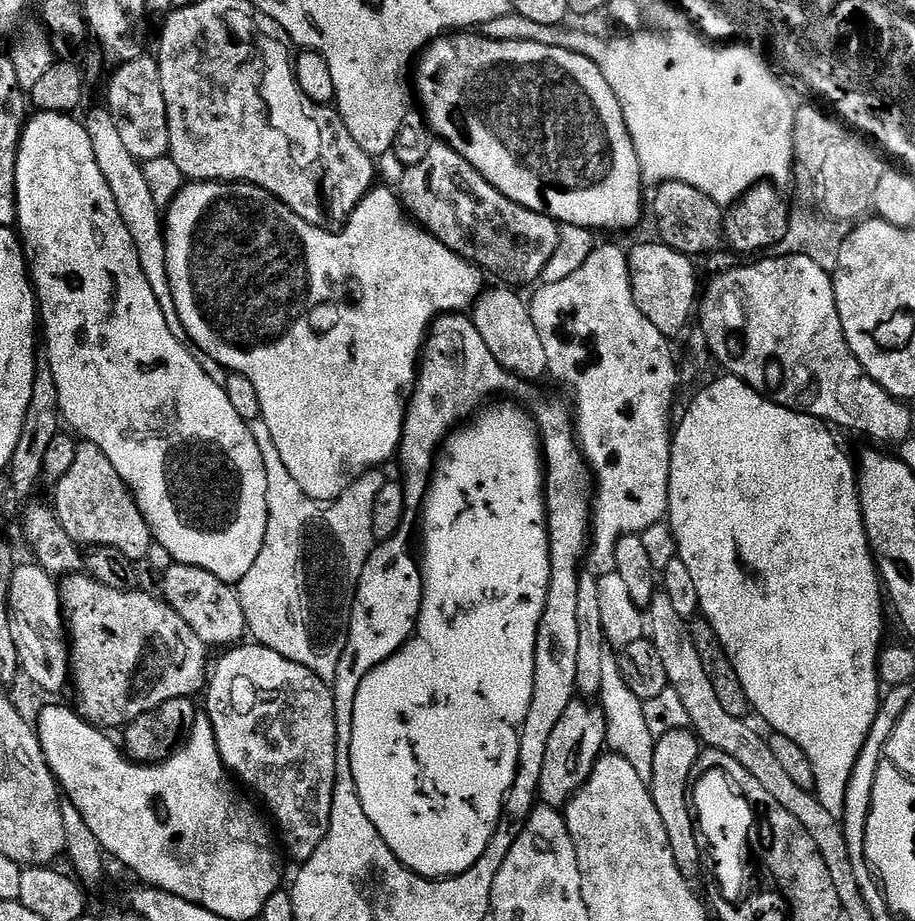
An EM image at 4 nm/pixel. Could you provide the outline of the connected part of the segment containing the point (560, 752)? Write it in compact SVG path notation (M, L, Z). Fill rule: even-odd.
M574 699L554 726L546 746L545 762L542 764L538 796L547 807L557 810L563 809L590 778L596 761L605 751L608 739L608 723L603 707L596 705L595 708L594 705L583 704L580 700Z

